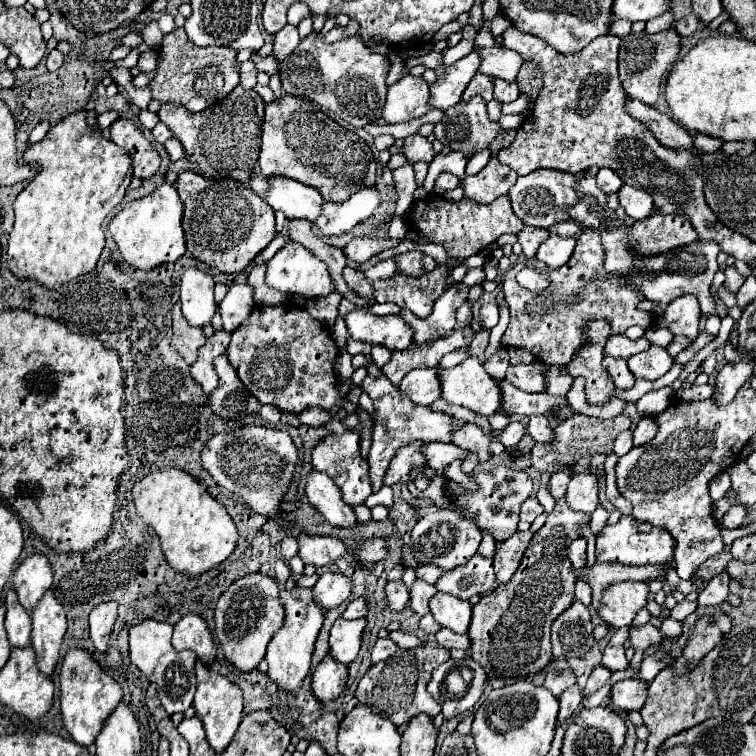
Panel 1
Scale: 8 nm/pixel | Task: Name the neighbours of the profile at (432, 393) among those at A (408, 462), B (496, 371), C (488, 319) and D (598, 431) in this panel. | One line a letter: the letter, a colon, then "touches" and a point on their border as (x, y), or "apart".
A: apart
B: apart
C: apart
D: apart

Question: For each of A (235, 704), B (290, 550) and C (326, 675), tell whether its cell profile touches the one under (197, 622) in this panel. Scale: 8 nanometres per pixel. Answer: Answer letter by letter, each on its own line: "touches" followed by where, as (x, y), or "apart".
A: touches (203, 663)
B: apart
C: apart

